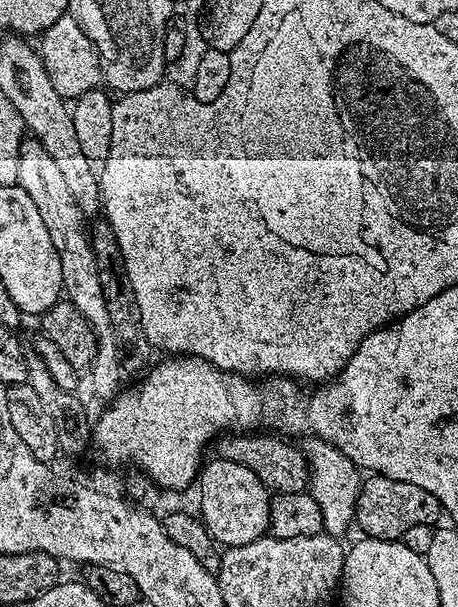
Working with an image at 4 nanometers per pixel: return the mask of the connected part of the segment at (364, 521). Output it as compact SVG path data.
M371 474L362 479L359 495L355 501L355 516L353 519L356 527L363 529L362 533L368 538L401 540L409 528L417 524L434 527L441 518L441 507L437 496L425 492L417 484L405 484L405 480L389 480L383 474Z

